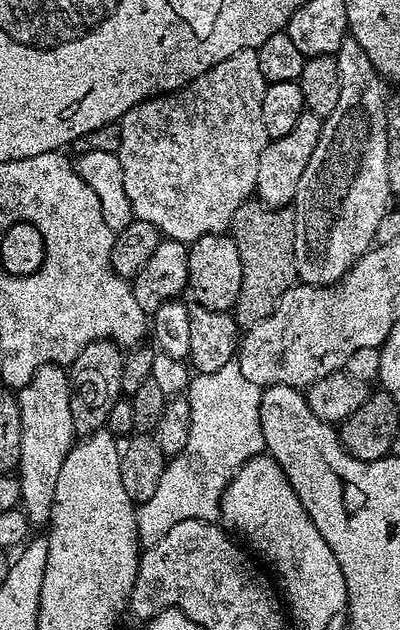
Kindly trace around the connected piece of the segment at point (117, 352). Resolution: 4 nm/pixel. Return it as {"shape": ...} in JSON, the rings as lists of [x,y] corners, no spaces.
{"shape":[[[111,341],[87,343],[83,351],[68,366],[67,372],[71,382],[71,419],[73,432],[78,438],[84,439],[91,433],[100,433],[105,429],[107,415],[111,415],[111,407],[122,400],[121,380],[123,379],[123,363],[125,353]]]}

